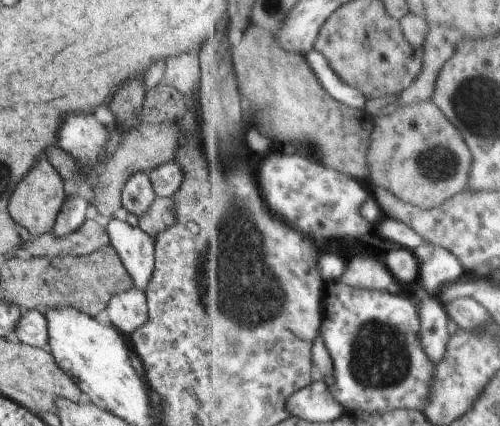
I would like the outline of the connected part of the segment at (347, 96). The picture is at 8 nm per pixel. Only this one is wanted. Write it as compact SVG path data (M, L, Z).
M314 49L309 52L307 59L310 66L314 69L318 80L322 83L323 87L326 87L331 97L355 109L363 110L364 107L366 107L366 95L362 95L360 89L355 86L348 85L348 83L330 67L330 63L328 63L327 58L322 53L318 53L318 51Z

